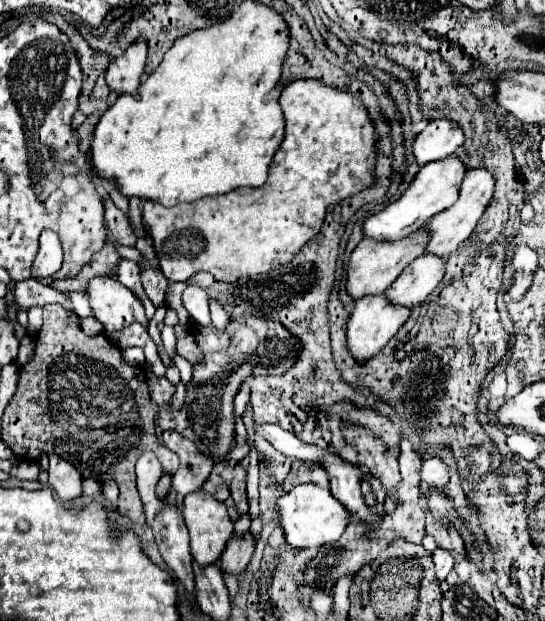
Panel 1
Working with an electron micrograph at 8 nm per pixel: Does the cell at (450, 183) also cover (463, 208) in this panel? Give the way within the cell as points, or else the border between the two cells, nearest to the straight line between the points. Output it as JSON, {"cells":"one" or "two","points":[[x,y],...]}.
{"cells":"two","points":[[426,227],[431,218],[435,217],[435,214],[450,208],[458,200],[461,184],[465,179],[468,169]]}

